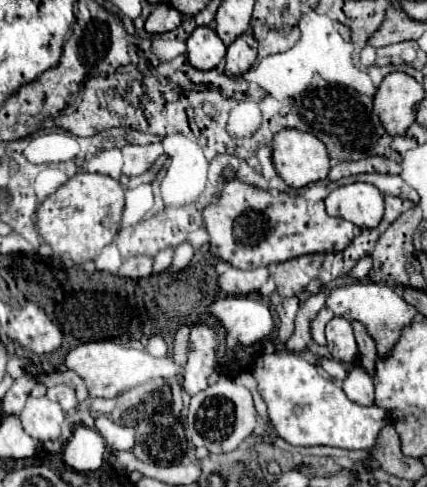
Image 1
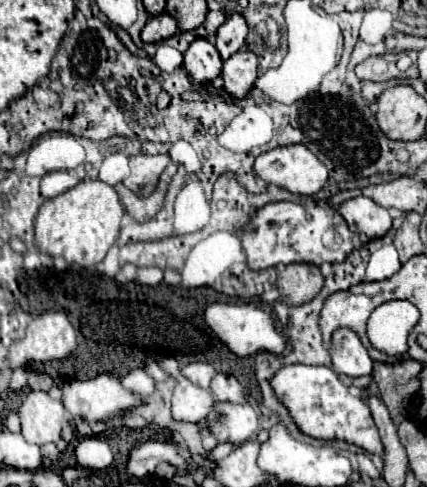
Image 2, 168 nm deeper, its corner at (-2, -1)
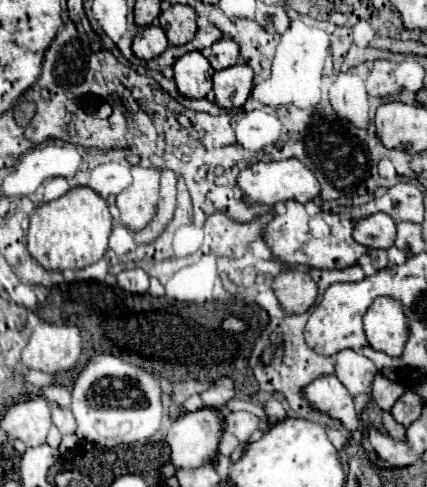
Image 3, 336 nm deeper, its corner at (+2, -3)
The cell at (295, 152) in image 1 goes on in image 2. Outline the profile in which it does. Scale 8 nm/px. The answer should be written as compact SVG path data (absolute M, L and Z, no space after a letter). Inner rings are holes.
M302 144L276 148L276 150L270 150L262 156L258 156L252 170L266 184L274 184L292 194L302 194L302 196L312 196L312 194L320 192L328 180L326 166L322 166L322 162L318 162L318 158L314 158L314 154L310 154L310 150L306 150L306 146L302 146Z

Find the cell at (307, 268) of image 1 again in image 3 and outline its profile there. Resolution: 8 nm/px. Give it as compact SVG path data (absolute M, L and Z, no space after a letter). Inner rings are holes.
M294 268L280 272L274 278L272 288L274 288L282 308L288 314L302 314L302 312L310 310L310 306L316 302L316 292L318 292L316 282L312 280L310 274L298 272Z

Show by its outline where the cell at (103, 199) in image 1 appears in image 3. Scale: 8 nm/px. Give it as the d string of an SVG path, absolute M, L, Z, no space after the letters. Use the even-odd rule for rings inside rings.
M80 186L66 192L62 198L36 208L28 228L28 250L46 270L84 268L98 262L108 250L112 222L108 202L102 200L102 196L98 196L92 188Z

